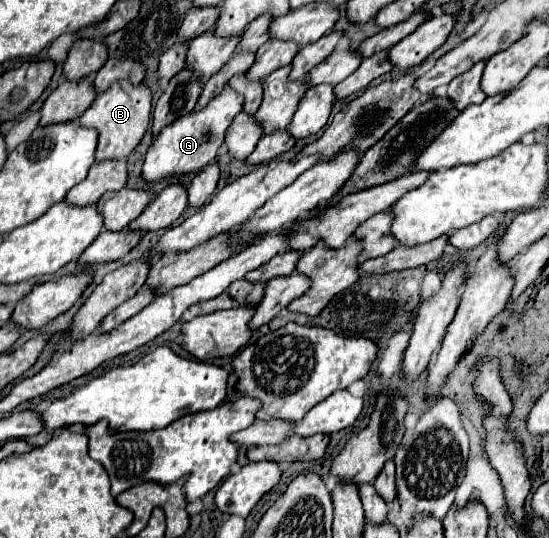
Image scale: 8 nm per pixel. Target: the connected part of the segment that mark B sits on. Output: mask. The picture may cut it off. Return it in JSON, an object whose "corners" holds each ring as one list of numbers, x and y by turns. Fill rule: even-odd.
{"corners":[[121,81,111,85,105,93,97,95,97,99,91,103,91,107,79,117,79,125,93,127,99,133,97,139,97,151,95,161,107,161,107,159,125,159,141,141,149,127,151,119,151,91,145,85,129,85,129,81]]}

